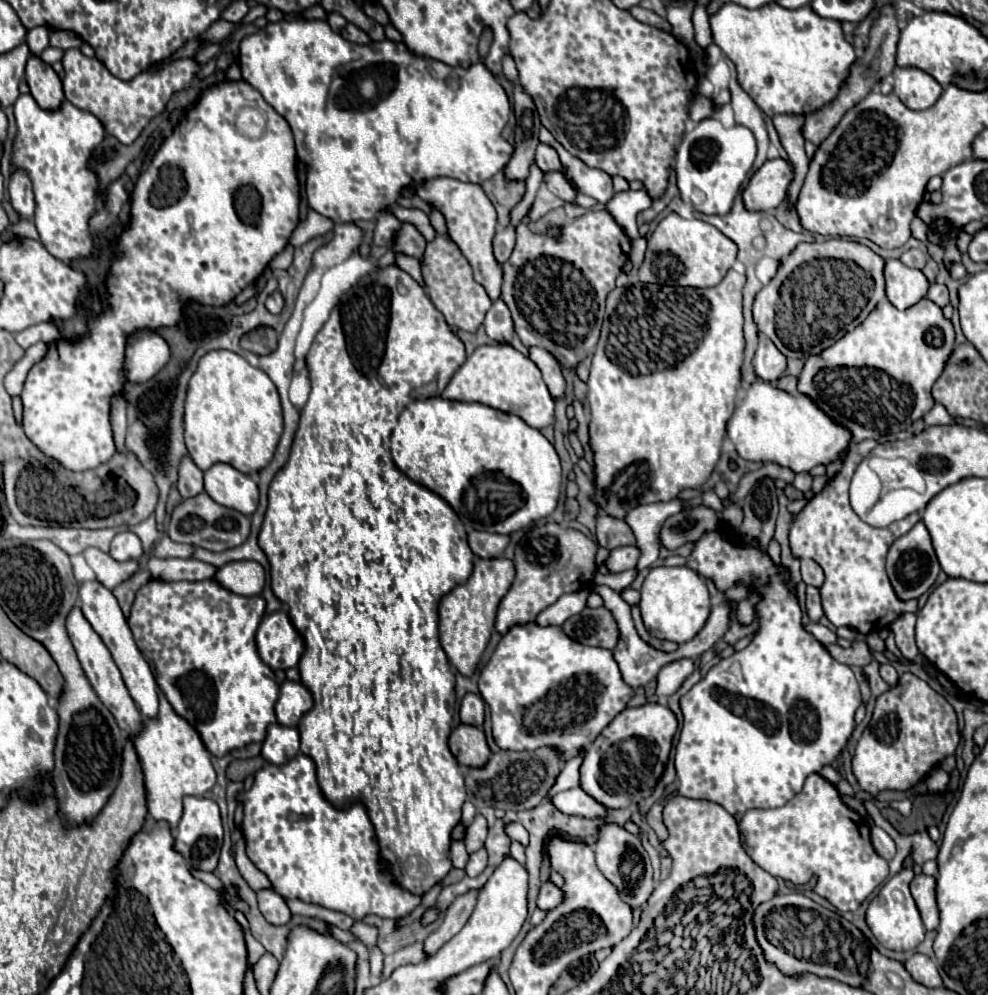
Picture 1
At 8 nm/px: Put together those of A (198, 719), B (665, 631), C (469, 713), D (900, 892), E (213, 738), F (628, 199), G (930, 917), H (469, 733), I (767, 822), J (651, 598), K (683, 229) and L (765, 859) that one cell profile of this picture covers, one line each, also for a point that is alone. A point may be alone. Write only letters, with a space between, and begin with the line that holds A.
A E
B J
C
D
F
G
H
I L
K

